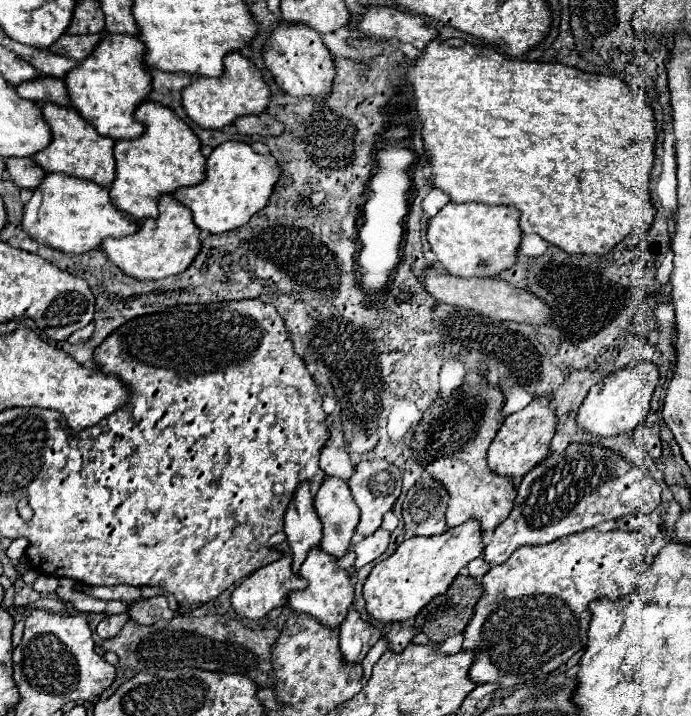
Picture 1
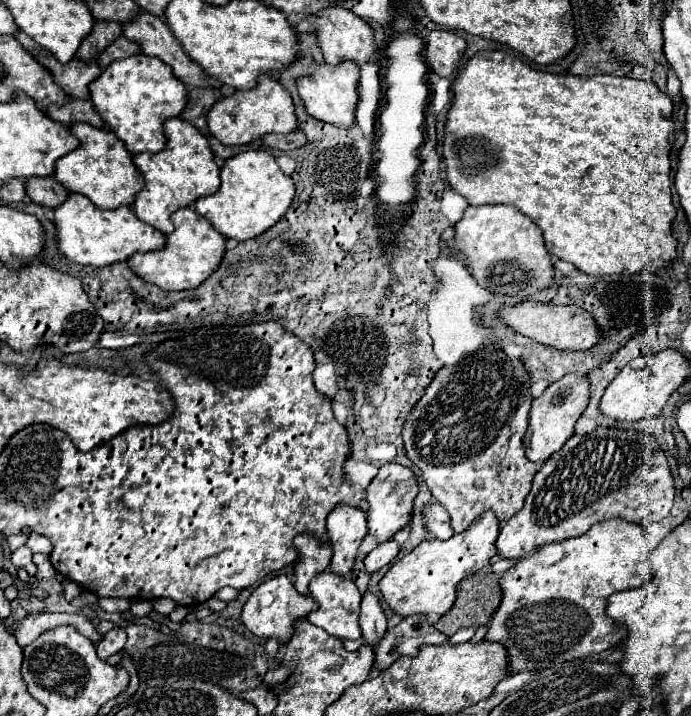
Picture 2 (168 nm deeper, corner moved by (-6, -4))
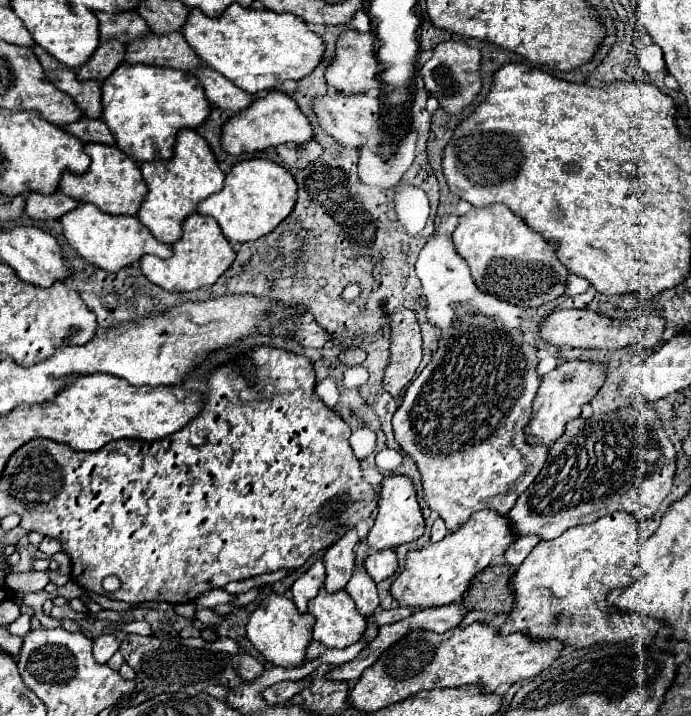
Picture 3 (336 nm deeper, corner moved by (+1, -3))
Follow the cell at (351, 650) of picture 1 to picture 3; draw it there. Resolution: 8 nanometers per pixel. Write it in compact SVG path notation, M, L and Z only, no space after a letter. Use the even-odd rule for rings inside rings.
M354 568L352 578L346 586L346 592L352 596L352 600L358 606L358 612L362 616L372 616L378 608L378 592L376 592L376 582L368 576L366 568Z

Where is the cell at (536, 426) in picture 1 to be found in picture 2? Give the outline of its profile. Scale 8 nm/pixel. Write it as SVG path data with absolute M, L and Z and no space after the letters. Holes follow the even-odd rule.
M569 373L569 375L561 377L559 381L555 381L553 385L549 385L545 389L545 393L541 397L537 397L531 405L529 427L527 427L527 433L523 437L525 457L529 461L535 461L537 465L541 465L555 451L559 451L559 447L573 435L575 421L581 417L583 409L587 407L587 401L589 401L587 377L579 377L575 373Z

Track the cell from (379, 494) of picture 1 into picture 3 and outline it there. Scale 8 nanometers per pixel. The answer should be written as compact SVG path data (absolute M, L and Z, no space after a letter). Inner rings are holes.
M386 476L382 482L382 492L378 500L378 516L376 524L366 536L366 542L372 552L386 550L386 548L396 548L400 544L408 544L418 540L424 534L424 518L422 510L416 500L416 490L414 484L410 482L408 476Z

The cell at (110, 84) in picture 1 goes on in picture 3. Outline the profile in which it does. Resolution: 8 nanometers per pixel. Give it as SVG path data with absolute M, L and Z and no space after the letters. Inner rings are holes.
M122 64L102 84L104 122L112 130L118 148L136 162L170 160L174 156L176 134L182 128L196 130L212 110L204 86L190 72L170 68L148 68L144 64Z

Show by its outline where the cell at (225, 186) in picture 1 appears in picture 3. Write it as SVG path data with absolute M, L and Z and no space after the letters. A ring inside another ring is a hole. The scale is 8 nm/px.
M252 158L234 164L226 174L224 188L202 200L198 212L212 216L230 242L248 242L270 234L292 212L298 198L296 190L296 180L284 166L272 160Z

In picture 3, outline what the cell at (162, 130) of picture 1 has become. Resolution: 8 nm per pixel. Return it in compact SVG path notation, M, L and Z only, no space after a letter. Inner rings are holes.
M182 130L176 136L174 158L168 162L148 162L140 164L144 182L148 186L148 196L138 212L138 220L154 234L156 240L164 244L174 244L182 238L182 222L196 212L196 206L214 192L222 190L224 172L218 168L216 156L208 142L194 130Z

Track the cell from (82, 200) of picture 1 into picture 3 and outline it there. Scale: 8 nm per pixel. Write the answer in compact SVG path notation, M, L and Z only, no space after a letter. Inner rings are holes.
M80 204L76 210L64 214L60 222L64 226L64 236L68 244L78 252L78 256L108 272L118 272L138 262L146 254L154 254L158 258L172 256L172 246L158 242L136 216L110 216L100 212L92 204Z

